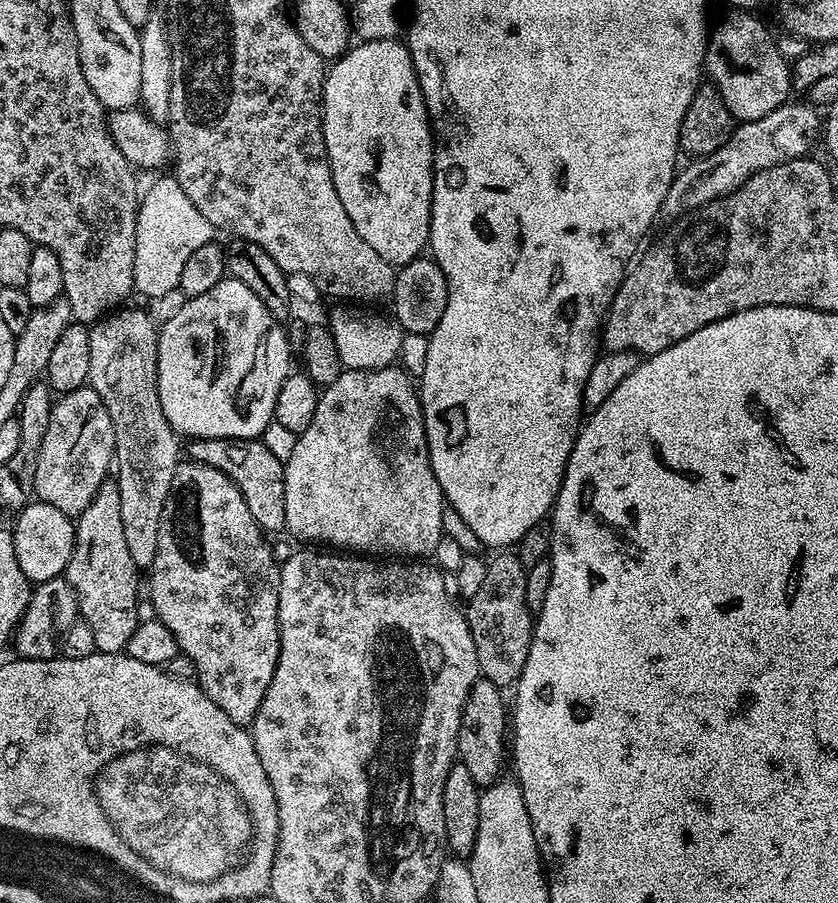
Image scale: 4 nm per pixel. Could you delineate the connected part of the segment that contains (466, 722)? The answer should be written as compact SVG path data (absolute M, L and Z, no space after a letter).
M483 678L474 682L470 694L464 703L460 729L458 730L458 742L456 754L459 763L470 770L470 778L481 786L496 783L501 779L500 767L506 760L506 733L510 728L510 712L504 709L505 693L494 682Z

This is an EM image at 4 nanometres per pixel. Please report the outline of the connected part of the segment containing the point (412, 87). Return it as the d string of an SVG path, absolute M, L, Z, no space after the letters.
M365 40L349 47L348 51L327 69L324 77L324 141L328 151L328 161L332 167L334 190L338 190L338 198L342 198L342 206L346 206L346 214L350 214L350 222L354 222L354 230L370 242L370 247L386 262L393 266L403 266L421 255L420 251L428 248L428 231L432 221L432 153L434 151L434 133L428 119L428 107L424 105L424 95L414 70L412 55L408 53L407 43L394 40Z

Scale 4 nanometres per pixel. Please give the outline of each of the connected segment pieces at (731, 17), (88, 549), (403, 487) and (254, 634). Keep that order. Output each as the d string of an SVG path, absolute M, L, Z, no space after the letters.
M728 10L720 25L711 29L704 55L707 79L722 94L733 121L766 118L789 103L793 95L790 62L780 53L777 37L768 33L762 21L748 10Z
M105 482L98 494L94 494L90 506L86 506L81 516L75 517L74 523L76 545L68 563L66 579L80 607L79 619L90 626L97 652L123 653L138 623L135 608L140 588L136 585L136 563L130 558L130 550L126 550L122 502L115 482Z
M399 366L376 369L352 369L341 371L335 382L320 392L318 410L314 419L304 432L296 437L294 454L284 461L284 481L286 482L286 522L287 535L297 536L300 540L321 540L321 545L336 550L347 550L352 554L363 554L368 558L428 558L428 555L445 539L442 530L442 514L446 507L444 491L434 478L434 470L428 453L428 439L424 429L424 410L420 407L417 385Z
M195 462L181 463L174 474L172 492L168 495L168 501L162 514L162 522L158 530L158 552L150 569L152 575L152 608L155 619L160 620L174 634L181 653L188 656L194 662L198 683L204 693L230 718L241 726L251 725L253 718L258 714L262 706L262 698L266 698L266 690L270 686L270 678L274 678L274 670L278 666L278 654L280 653L280 623L278 622L278 590L280 589L280 564L273 545L268 545L269 537L263 528L254 522L254 514L250 514L250 506L242 498L238 486L226 478L218 470L214 470L205 464Z

